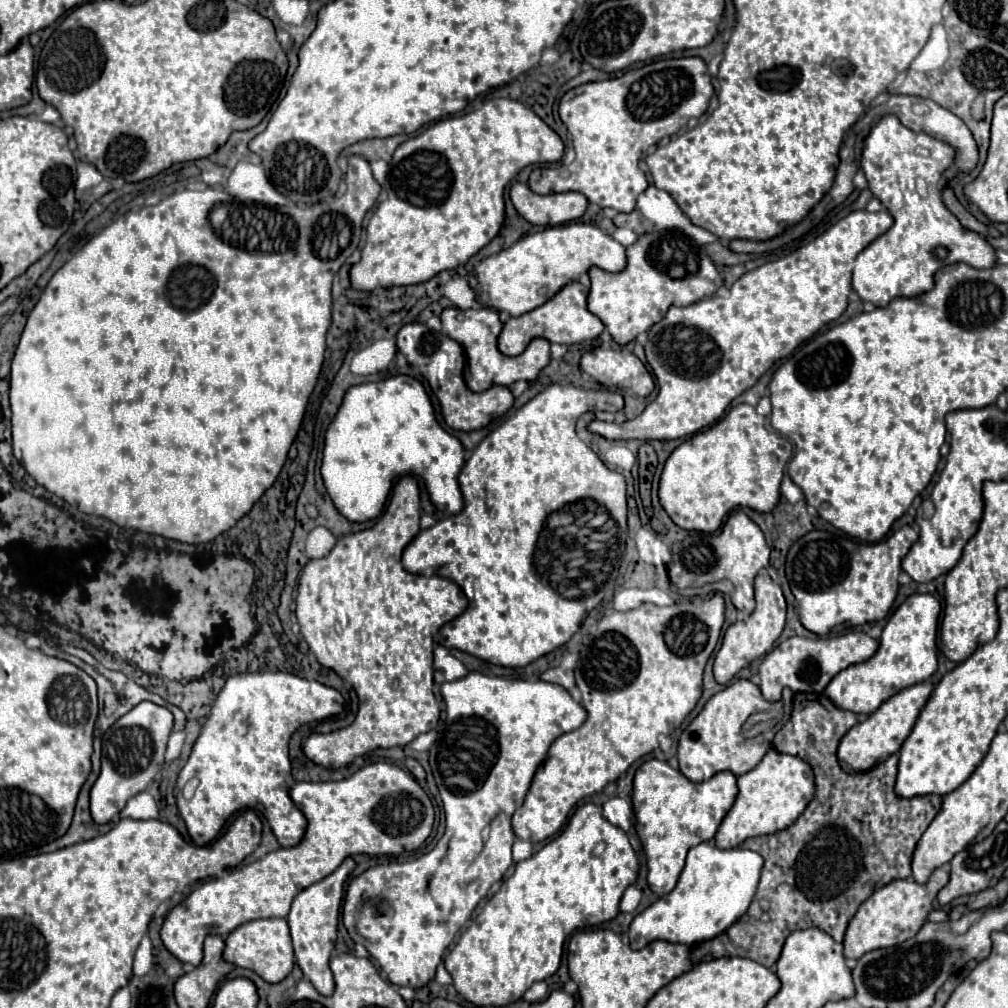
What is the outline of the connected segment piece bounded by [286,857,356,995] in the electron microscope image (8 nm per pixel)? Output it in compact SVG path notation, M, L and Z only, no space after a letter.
M346 857L334 873L330 873L328 877L324 877L318 883L312 883L310 887L302 889L294 897L288 919L286 919L288 927L290 927L294 953L296 953L296 963L300 965L304 977L308 977L312 981L312 985L318 989L318 993L322 993L322 995L330 995L334 991L334 977L330 973L328 959L330 959L330 953L334 949L336 935L338 935L338 915L340 915L340 903L342 903L342 895L344 895L344 881L348 879L348 875L354 867L356 867L354 859Z

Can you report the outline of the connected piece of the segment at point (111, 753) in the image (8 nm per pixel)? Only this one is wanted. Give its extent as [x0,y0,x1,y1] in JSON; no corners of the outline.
[90,701,172,823]

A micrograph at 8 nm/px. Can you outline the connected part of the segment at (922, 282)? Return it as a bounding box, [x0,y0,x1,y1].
[852,115,994,307]

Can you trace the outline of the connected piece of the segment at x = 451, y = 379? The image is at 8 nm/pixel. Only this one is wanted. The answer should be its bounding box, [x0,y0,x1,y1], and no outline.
[396,323,514,431]

